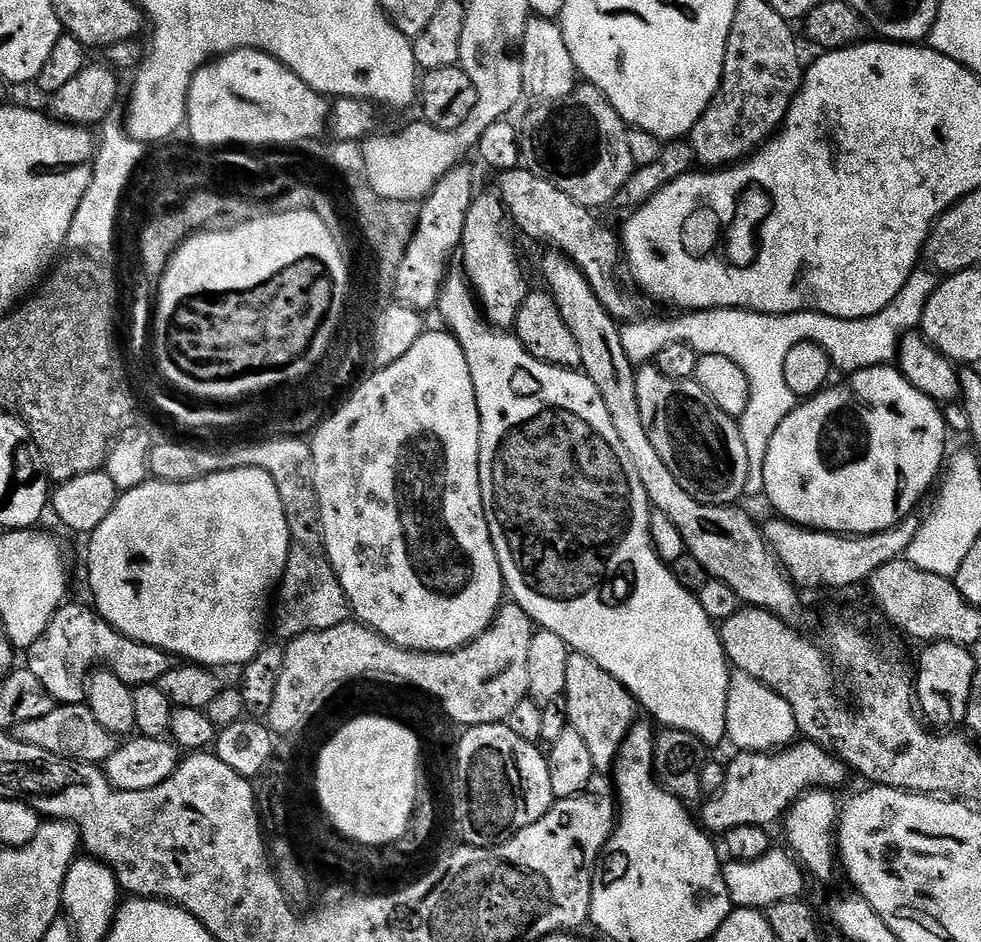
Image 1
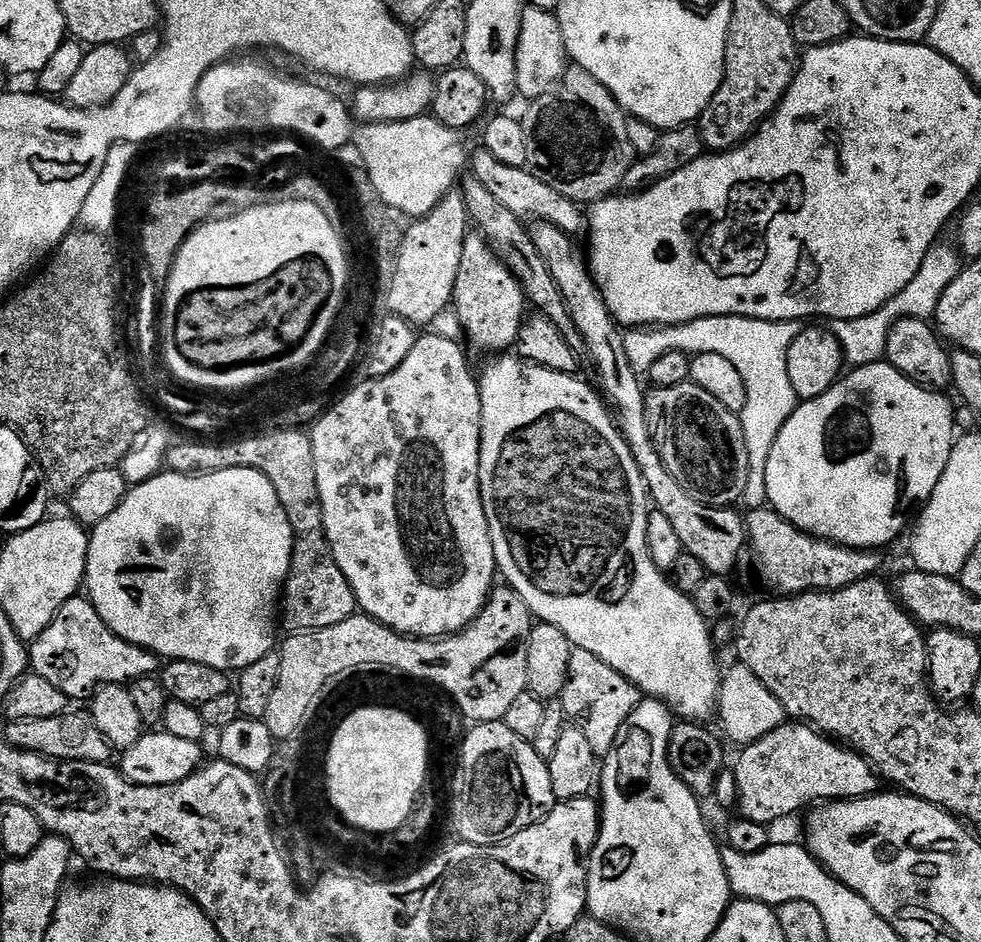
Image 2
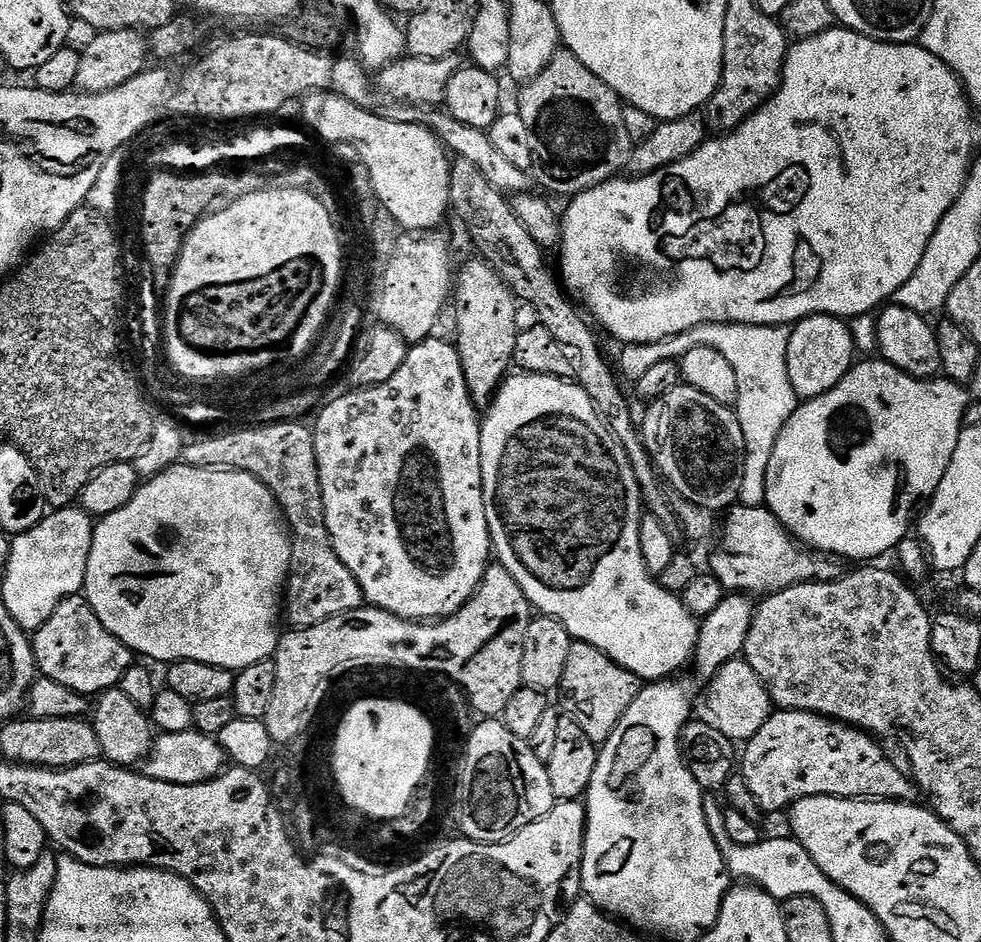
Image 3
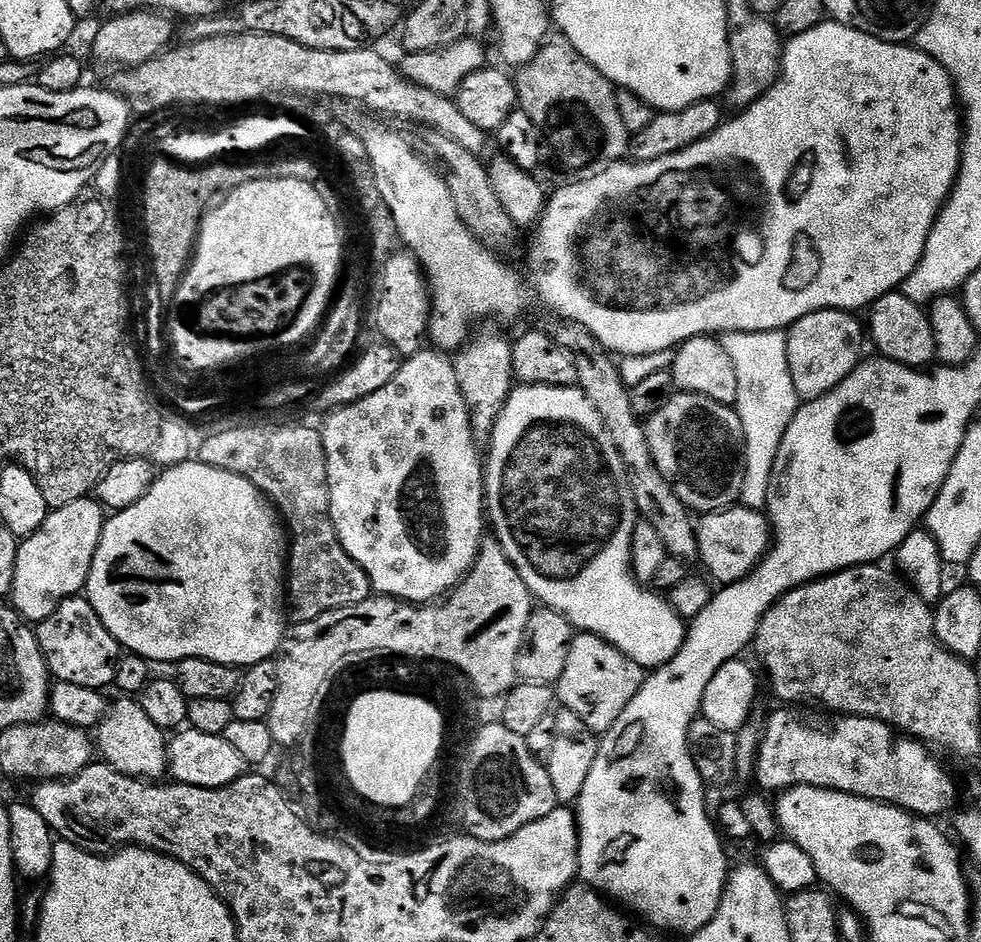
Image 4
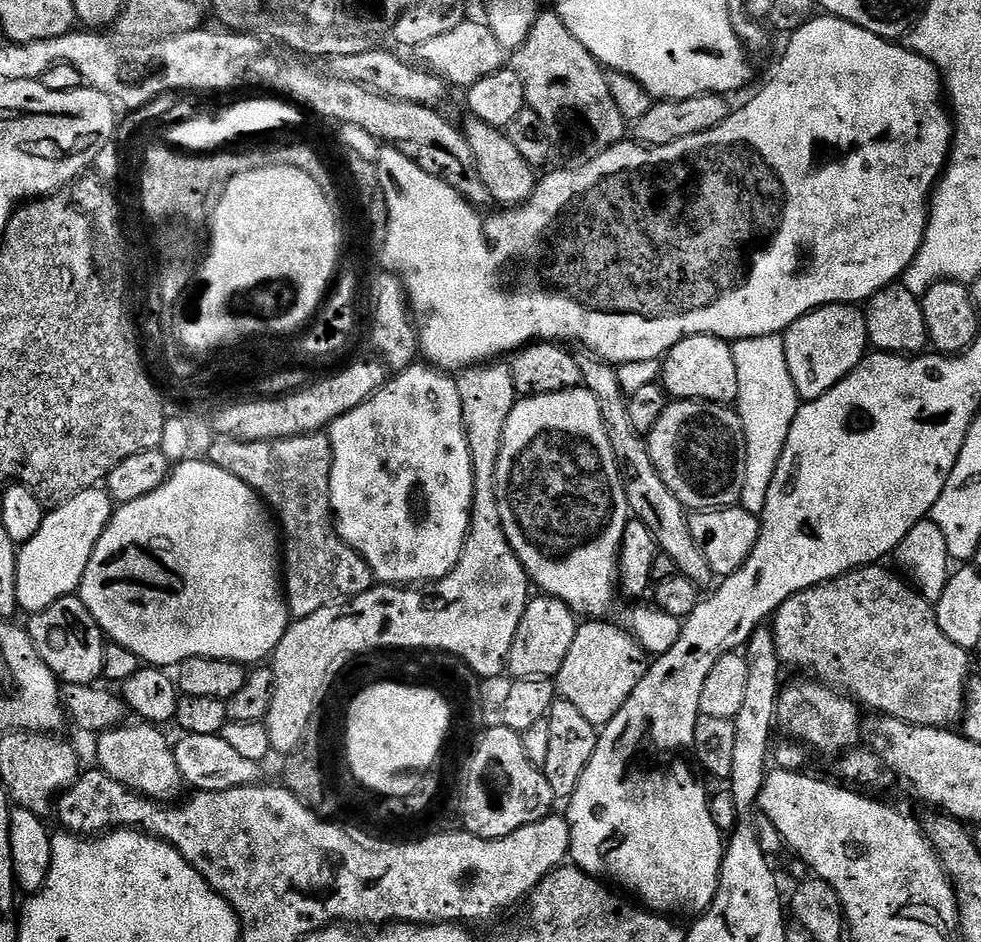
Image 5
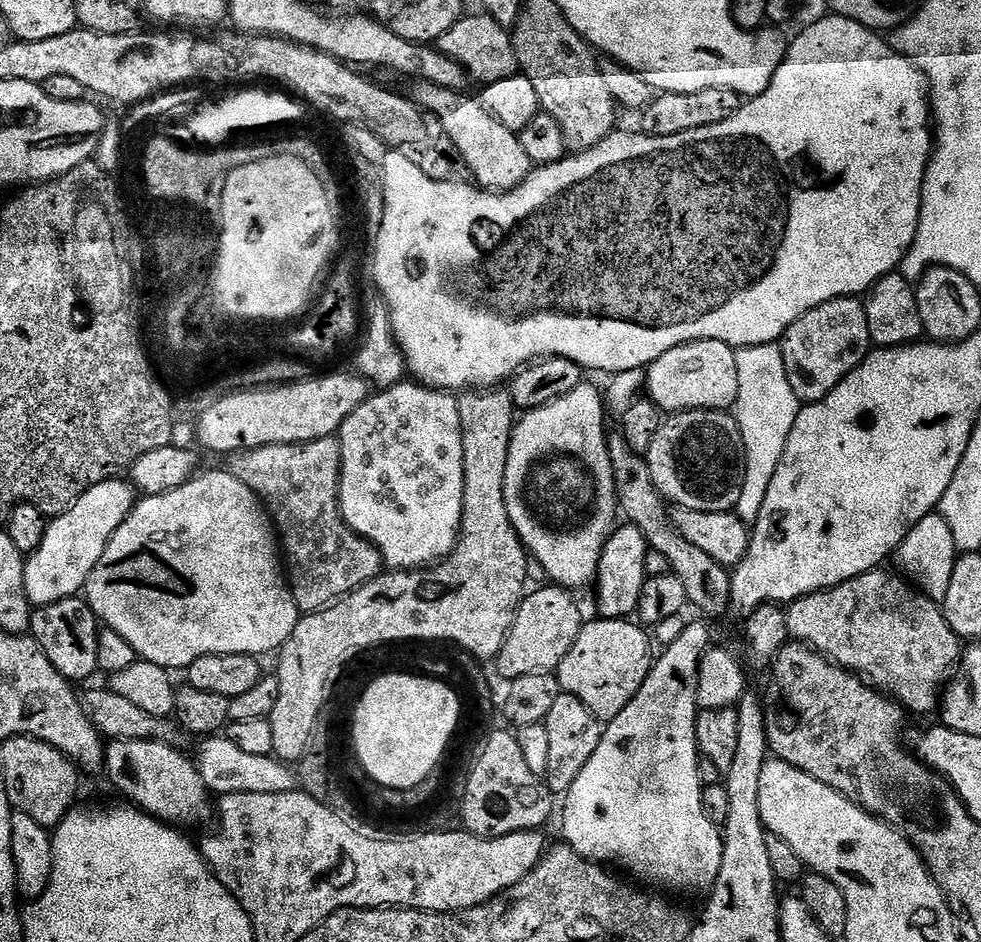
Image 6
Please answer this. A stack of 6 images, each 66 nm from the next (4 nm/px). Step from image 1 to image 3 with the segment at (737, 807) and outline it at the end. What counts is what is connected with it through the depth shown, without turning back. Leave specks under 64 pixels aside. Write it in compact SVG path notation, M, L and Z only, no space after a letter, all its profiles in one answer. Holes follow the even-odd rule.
M776 710L766 726L762 726L762 730L758 730L758 734L754 734L754 738L743 745L738 768L746 778L746 786L750 786L750 794L754 794L761 813L764 814L783 813L802 798L811 796L837 796L847 800L911 801L912 792L914 793L913 781L905 773L905 777L900 773L901 765L896 765L883 750L885 751L881 741L875 736L870 736L859 728L851 728L838 720L829 720L817 712Z

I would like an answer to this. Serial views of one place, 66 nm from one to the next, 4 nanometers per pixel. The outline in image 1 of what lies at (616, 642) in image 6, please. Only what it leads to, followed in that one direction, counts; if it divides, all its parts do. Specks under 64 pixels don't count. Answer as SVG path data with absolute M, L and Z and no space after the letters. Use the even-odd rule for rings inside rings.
M572 652L566 662L566 690L564 691L568 724L582 734L590 758L597 773L611 773L616 767L616 755L626 738L626 734L637 723L638 705L633 696L598 662L586 658L580 652Z

